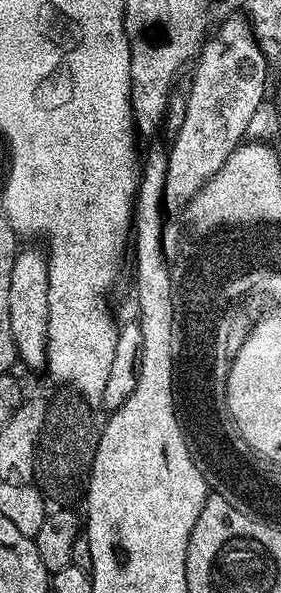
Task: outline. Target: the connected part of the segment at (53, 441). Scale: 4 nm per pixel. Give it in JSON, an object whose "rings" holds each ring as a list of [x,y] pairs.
{"rings":[[[78,392],[56,393],[54,397],[48,401],[43,431],[37,439],[34,485],[52,503],[75,504],[71,502],[84,497],[97,452],[99,430],[97,422],[95,426],[96,411]]]}

